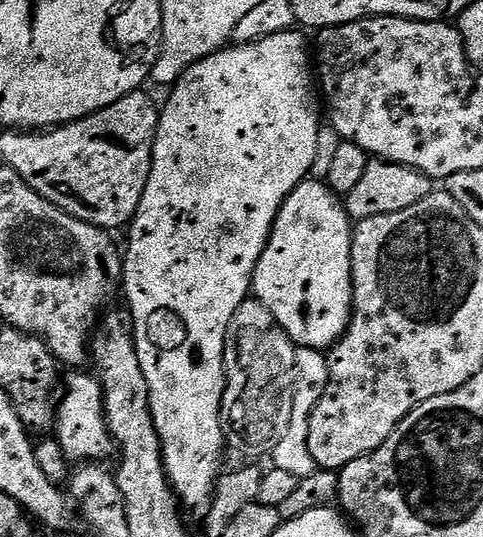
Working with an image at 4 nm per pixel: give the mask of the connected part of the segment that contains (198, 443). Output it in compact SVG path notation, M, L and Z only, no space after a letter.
M298 28L282 31L276 35L270 35L267 38L262 38L256 42L243 42L241 44L230 44L225 48L216 51L212 56L208 56L204 60L200 60L196 64L192 64L182 73L182 77L174 83L169 91L170 99L167 100L166 106L161 107L158 115L158 131L156 132L156 140L154 141L154 151L152 152L152 168L148 176L148 184L144 188L144 196L140 196L140 208L134 213L134 221L129 223L128 231L130 230L130 243L124 246L124 257L122 260L122 284L124 287L124 298L126 294L125 305L128 307L132 329L134 331L134 347L138 353L140 360L140 368L144 372L144 380L148 384L148 392L150 393L150 415L156 424L156 432L162 441L162 459L166 462L166 476L170 479L171 486L174 487L175 494L178 495L183 507L191 506L192 509L201 511L203 508L209 507L213 497L215 485L223 473L222 467L222 450L227 449L226 435L222 432L222 397L224 396L224 388L226 387L226 333L230 331L232 320L236 316L236 312L240 308L240 304L248 301L252 294L252 283L254 281L254 269L260 260L260 256L264 252L264 248L270 239L270 233L274 227L276 216L280 212L280 208L284 204L284 200L299 186L301 182L307 181L311 177L314 169L314 161L316 160L316 140L320 136L324 125L324 114L320 109L320 94L316 89L316 70L312 65L312 46L306 43L306 38L301 34L303 31Z

